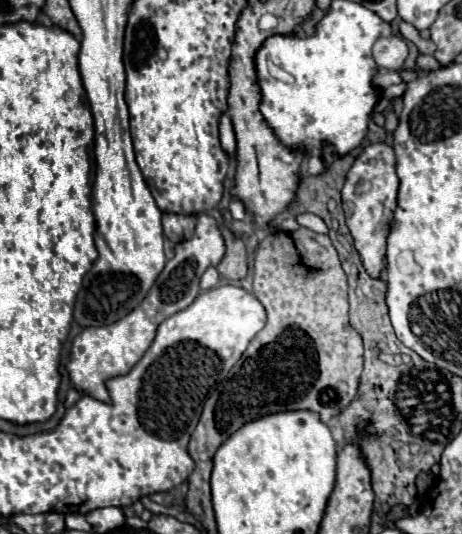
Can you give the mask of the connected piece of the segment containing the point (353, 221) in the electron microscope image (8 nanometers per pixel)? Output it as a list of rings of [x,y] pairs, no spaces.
[[[384,142],[366,146],[346,176],[342,188],[342,206],[346,214],[346,224],[354,238],[354,248],[358,250],[360,260],[370,278],[380,278],[380,272],[384,268],[386,238],[392,224],[392,214],[396,210],[396,196],[398,196],[398,176],[396,176],[394,150]]]

